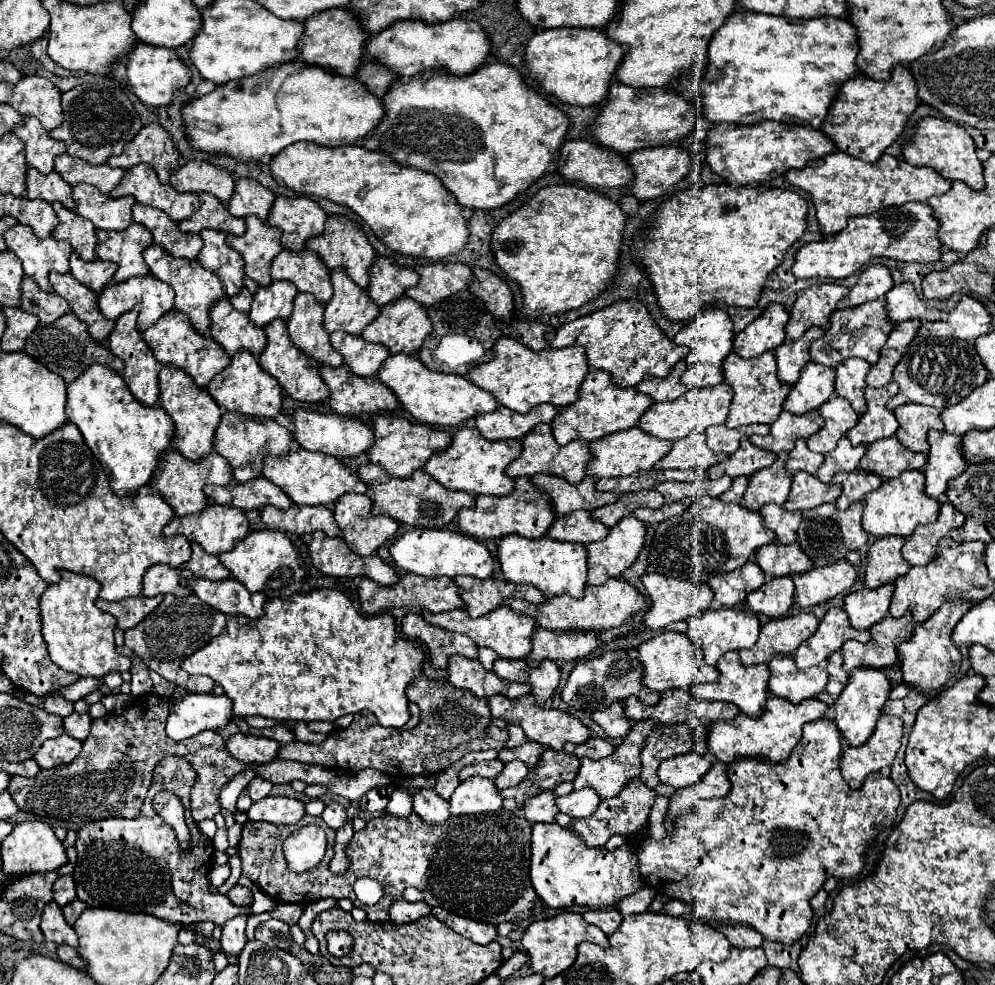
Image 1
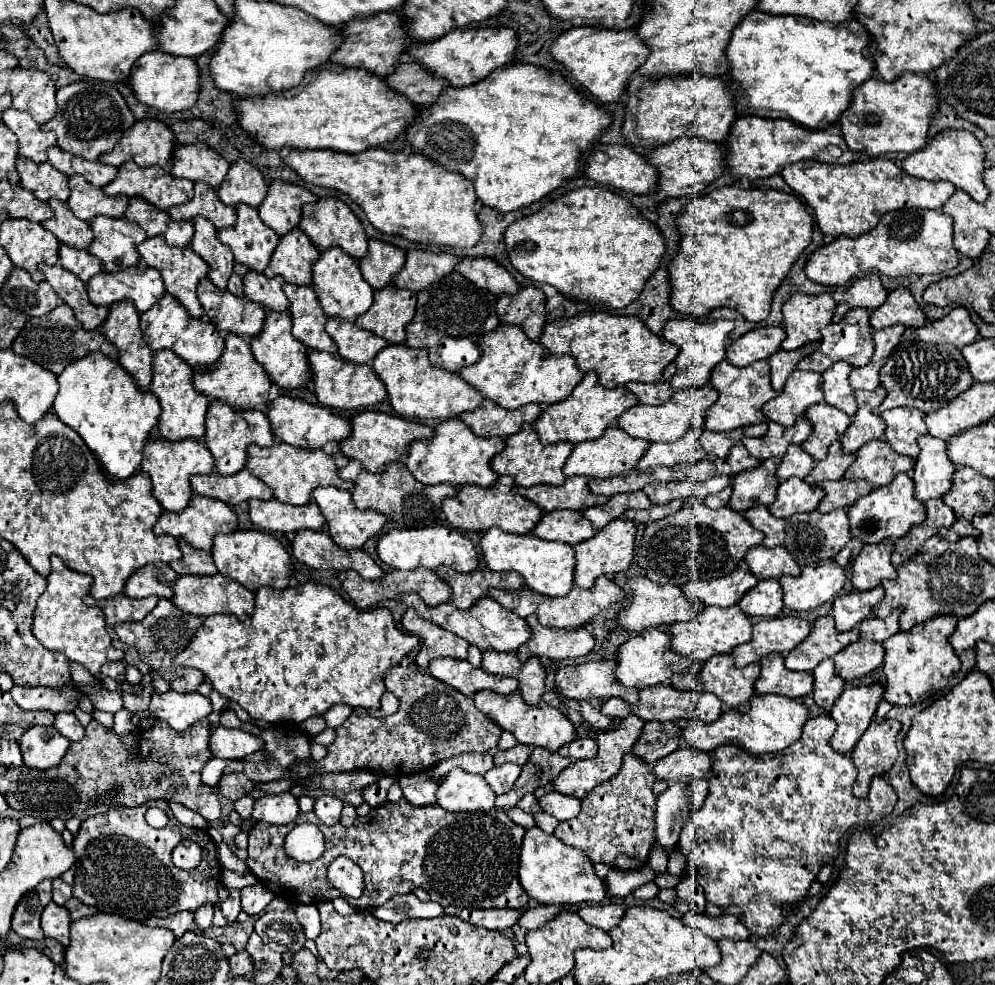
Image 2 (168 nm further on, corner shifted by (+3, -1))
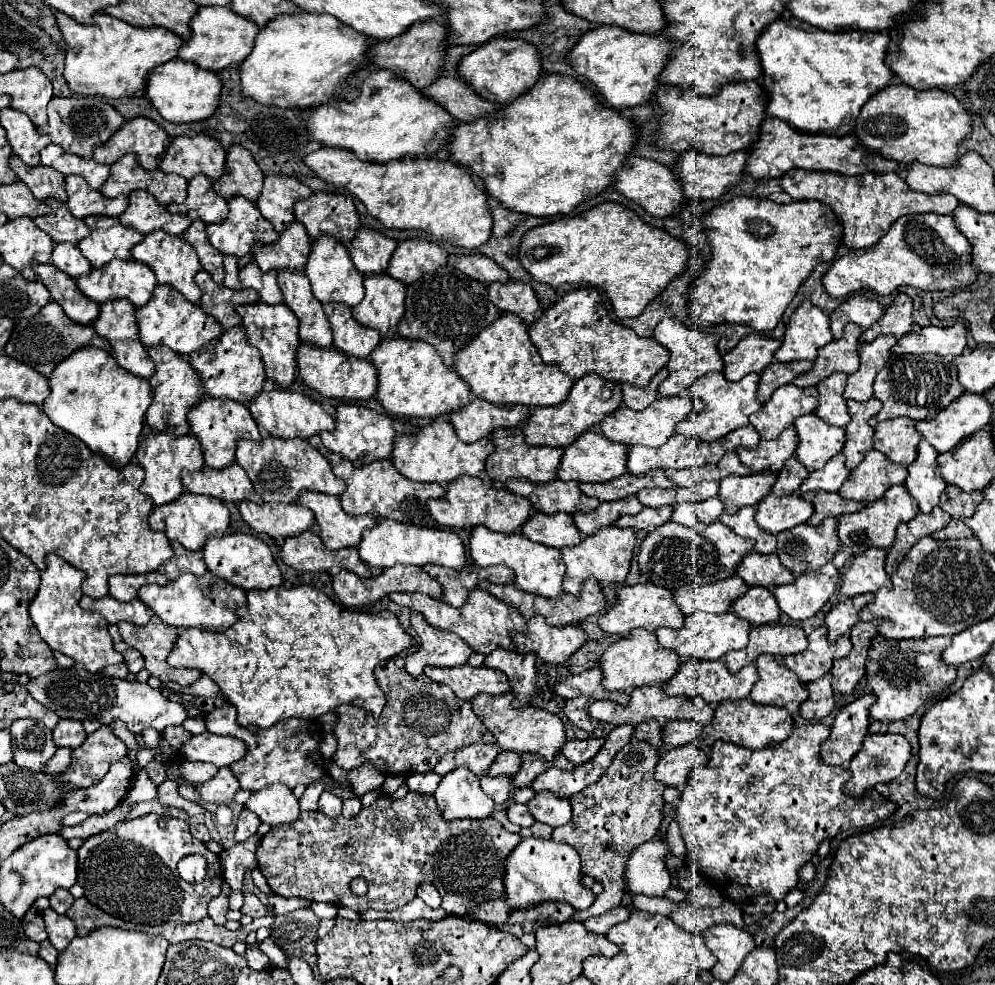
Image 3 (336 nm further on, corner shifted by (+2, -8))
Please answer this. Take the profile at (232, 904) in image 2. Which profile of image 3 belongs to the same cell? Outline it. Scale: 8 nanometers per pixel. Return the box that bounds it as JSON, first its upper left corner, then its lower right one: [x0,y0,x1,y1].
[220,836,260,910]

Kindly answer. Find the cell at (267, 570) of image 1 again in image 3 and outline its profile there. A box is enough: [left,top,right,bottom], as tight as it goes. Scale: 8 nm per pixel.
[202,532,284,590]

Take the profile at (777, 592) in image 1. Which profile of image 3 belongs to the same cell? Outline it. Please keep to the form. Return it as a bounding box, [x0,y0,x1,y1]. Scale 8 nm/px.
[732,586,780,624]

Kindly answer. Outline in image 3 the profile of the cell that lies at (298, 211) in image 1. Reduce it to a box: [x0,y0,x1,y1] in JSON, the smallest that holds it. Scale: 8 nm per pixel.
[256,176,312,234]

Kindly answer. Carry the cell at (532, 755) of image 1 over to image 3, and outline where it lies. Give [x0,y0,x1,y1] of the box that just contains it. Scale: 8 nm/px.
[490,750,522,776]

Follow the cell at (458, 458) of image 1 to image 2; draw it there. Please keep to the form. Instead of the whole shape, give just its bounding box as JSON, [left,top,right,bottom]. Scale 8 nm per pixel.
[407,419,505,487]

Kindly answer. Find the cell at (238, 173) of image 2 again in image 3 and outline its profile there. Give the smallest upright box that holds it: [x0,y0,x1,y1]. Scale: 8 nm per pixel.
[214,146,264,202]

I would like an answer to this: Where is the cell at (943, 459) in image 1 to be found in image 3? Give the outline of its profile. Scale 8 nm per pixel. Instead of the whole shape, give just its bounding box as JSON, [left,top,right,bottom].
[906,440,948,514]

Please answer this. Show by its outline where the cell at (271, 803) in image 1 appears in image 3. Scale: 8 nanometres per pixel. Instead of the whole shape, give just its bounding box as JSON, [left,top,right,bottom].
[246,784,300,826]

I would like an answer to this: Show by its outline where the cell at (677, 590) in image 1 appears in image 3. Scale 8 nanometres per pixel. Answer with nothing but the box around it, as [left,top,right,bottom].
[598,584,684,636]

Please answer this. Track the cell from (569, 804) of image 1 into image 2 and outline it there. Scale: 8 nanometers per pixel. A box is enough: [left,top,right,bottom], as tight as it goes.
[539,791,581,821]

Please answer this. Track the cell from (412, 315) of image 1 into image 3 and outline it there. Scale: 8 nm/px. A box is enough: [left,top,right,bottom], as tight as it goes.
[352,274,406,338]

